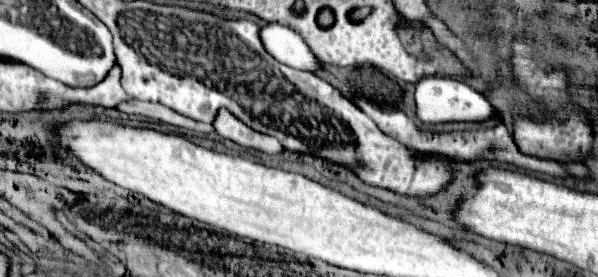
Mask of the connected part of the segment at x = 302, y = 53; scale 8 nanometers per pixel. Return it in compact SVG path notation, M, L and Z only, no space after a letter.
M267 24L265 28L261 28L261 40L263 46L267 48L267 52L271 56L275 56L275 60L305 70L305 72L317 72L321 70L319 60L311 54L309 46L303 42L303 38L293 32L291 28L283 26L283 24Z

